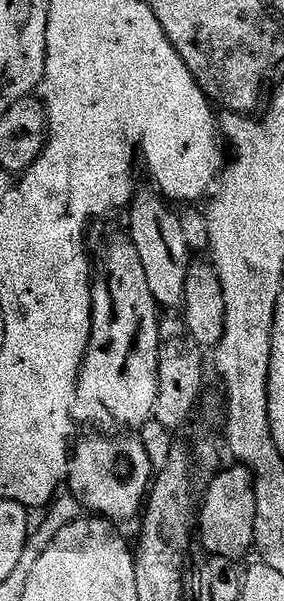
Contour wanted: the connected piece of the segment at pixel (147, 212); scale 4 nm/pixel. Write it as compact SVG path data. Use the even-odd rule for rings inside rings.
M155 190L142 191L133 198L130 214L134 217L134 237L138 244L138 255L142 257L142 267L146 269L146 281L150 285L150 293L161 308L183 308L186 279L194 262L194 253L186 245L186 236L182 233L179 214L167 207L169 204L165 196Z

